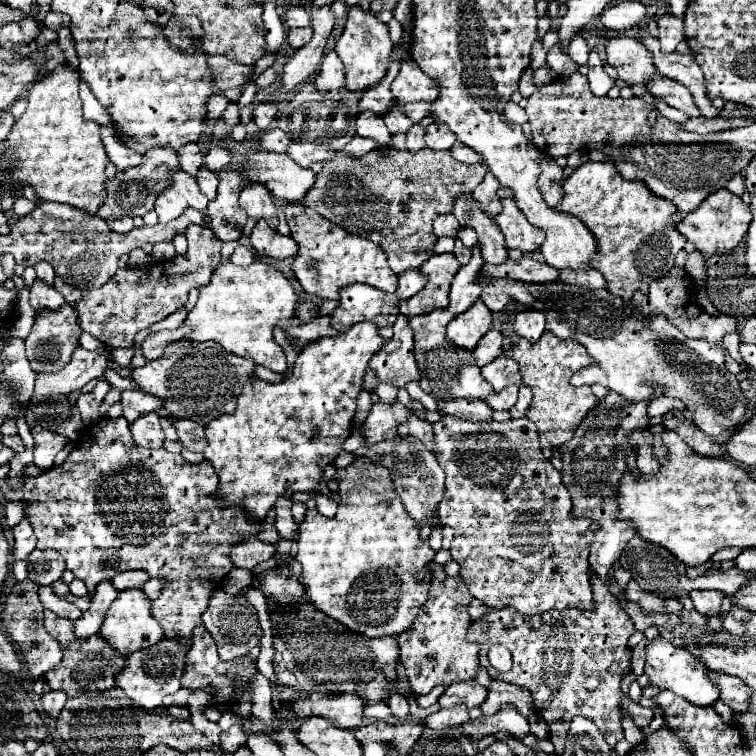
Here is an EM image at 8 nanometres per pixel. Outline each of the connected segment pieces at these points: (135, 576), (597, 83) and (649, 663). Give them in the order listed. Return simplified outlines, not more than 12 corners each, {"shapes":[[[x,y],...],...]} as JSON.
{"shapes":[[[124,571],[112,579],[118,591],[142,587],[150,575],[146,571]],[[590,49],[590,91],[606,95],[614,79],[604,73],[602,59]],[[656,637],[644,673],[658,689],[712,705],[718,689],[702,661]]]}

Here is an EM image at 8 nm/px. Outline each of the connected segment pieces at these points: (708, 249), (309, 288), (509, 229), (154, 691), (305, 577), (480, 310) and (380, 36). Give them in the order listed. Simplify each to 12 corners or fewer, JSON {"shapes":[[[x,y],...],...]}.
{"shapes":[[[718,189],[678,231],[702,255],[730,253],[752,213],[742,197]],[[312,207],[284,215],[306,293],[338,301],[352,283],[384,293],[398,277],[370,239]],[[504,199],[496,223],[506,247],[538,251],[542,229],[526,221],[514,199]],[[162,639],[128,657],[118,687],[154,711],[180,689],[190,647]],[[386,467],[306,511],[310,601],[372,639],[410,629],[436,551]],[[478,299],[456,315],[446,337],[476,349],[492,327],[492,311]],[[354,5],[334,51],[350,91],[384,75],[394,43],[378,13]]]}

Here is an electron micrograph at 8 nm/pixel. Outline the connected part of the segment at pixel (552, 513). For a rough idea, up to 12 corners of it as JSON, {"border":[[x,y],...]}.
{"border":[[526,417],[432,427],[472,597],[590,609],[596,523]]}

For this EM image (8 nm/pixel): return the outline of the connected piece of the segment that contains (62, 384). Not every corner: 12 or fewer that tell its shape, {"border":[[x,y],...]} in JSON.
{"border":[[78,347],[58,373],[38,373],[30,405],[102,377],[110,351]]}

